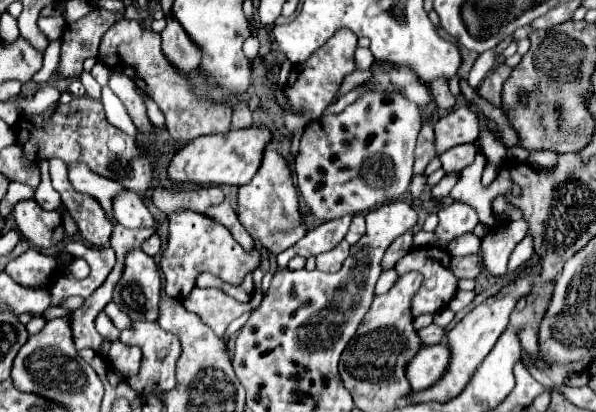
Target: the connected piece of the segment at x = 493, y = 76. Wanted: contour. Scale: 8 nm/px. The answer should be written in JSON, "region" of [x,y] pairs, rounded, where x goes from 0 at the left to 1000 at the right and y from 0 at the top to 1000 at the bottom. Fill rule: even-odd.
{"region":[[[846,153],[832,158],[832,163],[812,187],[812,197],[805,201],[802,231],[805,231],[809,240],[815,240],[819,250],[826,250],[829,260],[842,265],[842,206],[846,206],[846,197],[856,187],[856,177],[859,177],[859,163],[846,158]]]}

